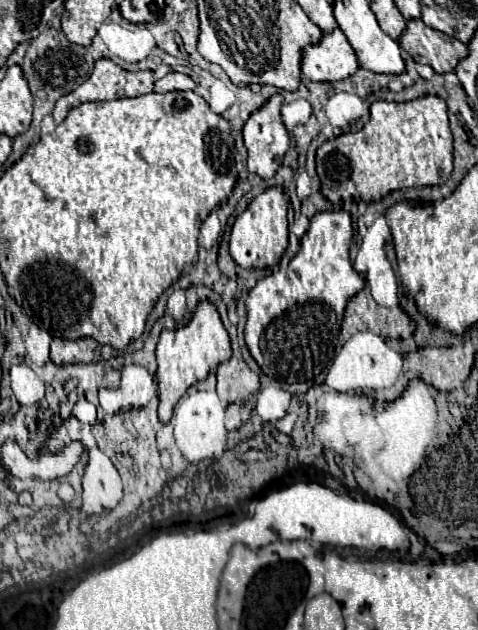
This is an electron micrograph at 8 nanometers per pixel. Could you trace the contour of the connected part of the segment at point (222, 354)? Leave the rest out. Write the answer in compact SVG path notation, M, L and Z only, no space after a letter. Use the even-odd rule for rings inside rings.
M208 299L200 301L192 319L176 329L166 329L160 335L158 347L156 347L156 359L158 359L158 397L160 397L160 407L158 407L158 417L162 423L168 423L172 419L172 411L176 403L182 399L186 389L194 385L196 381L206 379L208 373L216 371L216 367L222 361L228 361L232 357L232 347L230 347L230 337L228 331L222 325L220 313L216 305Z

